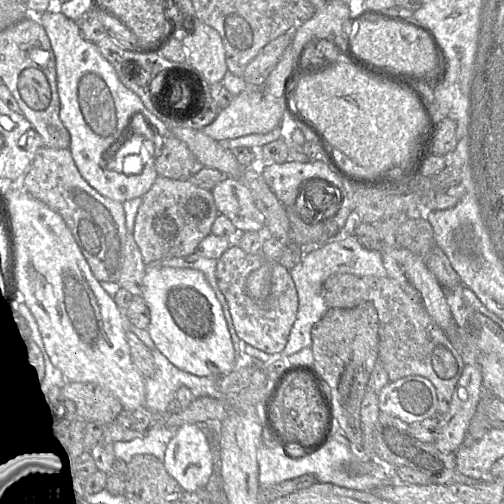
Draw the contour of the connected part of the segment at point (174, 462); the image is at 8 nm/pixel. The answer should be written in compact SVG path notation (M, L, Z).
M196 423L173 429L174 435L162 459L166 471L183 491L205 488L213 473L211 444L206 430Z

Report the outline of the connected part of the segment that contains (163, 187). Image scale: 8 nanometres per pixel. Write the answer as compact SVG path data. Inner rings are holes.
M158 175L149 191L142 196L135 217L133 235L145 265L195 253L199 243L211 233L218 214L211 190L200 188L187 179Z

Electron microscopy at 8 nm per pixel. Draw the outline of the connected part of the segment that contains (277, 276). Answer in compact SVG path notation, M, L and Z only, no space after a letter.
M239 245L229 248L217 259L216 278L225 296L237 335L247 344L269 354L284 350L298 310L298 296L288 269L272 263L271 291L265 300L254 300L246 294L246 280L251 272L268 262L262 254L248 254Z

